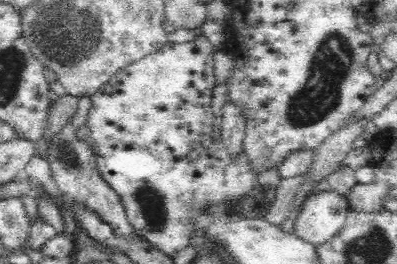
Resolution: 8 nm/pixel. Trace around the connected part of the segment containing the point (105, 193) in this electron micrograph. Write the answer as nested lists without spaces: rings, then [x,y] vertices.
[[[78,97],[77,109],[75,109],[71,121],[63,125],[52,138],[46,154],[49,168],[51,168],[51,176],[62,194],[78,200],[91,211],[98,213],[101,219],[106,221],[117,233],[132,235],[134,229],[129,223],[119,194],[102,178],[97,169],[95,153],[88,141],[79,139],[77,134],[77,131],[86,125],[91,106],[90,97]]]

